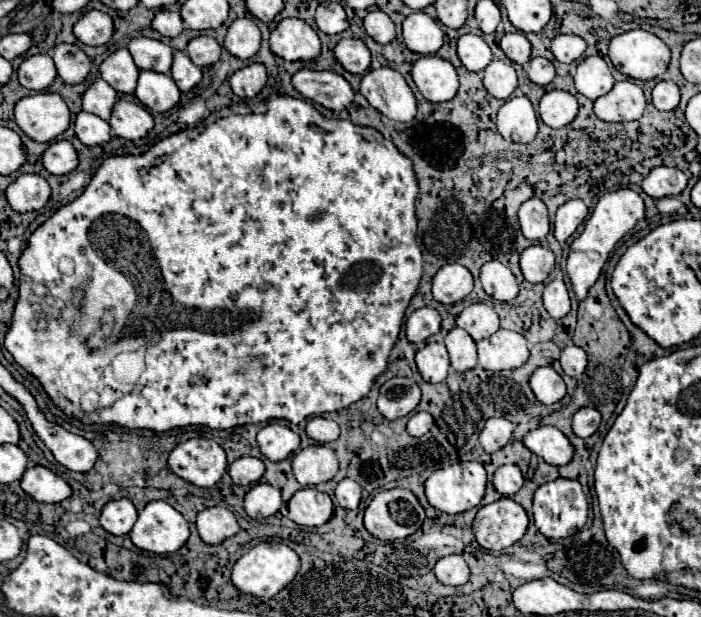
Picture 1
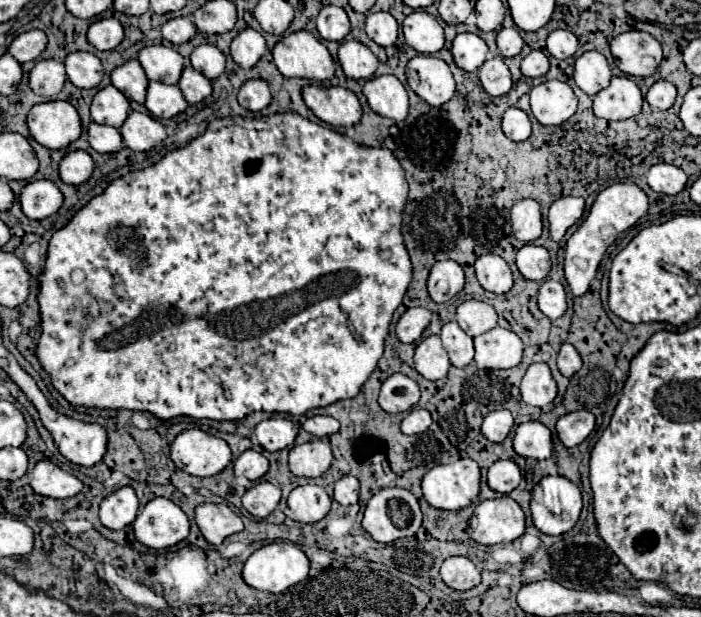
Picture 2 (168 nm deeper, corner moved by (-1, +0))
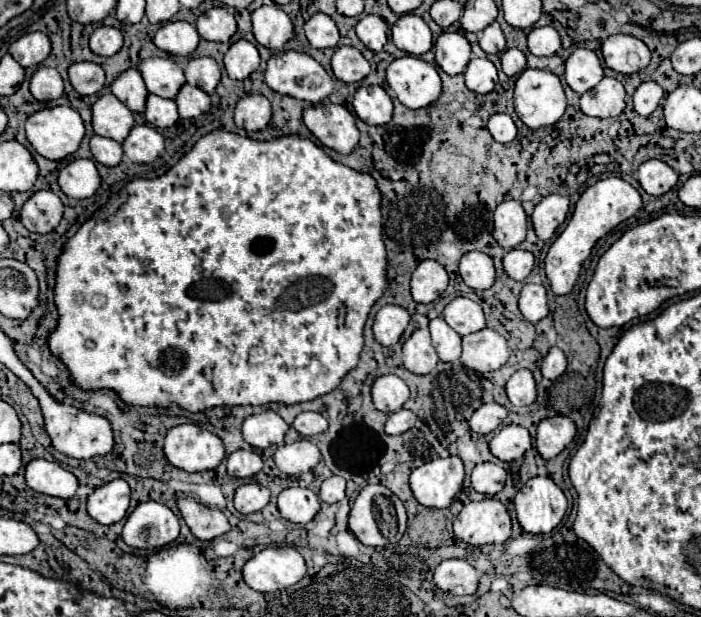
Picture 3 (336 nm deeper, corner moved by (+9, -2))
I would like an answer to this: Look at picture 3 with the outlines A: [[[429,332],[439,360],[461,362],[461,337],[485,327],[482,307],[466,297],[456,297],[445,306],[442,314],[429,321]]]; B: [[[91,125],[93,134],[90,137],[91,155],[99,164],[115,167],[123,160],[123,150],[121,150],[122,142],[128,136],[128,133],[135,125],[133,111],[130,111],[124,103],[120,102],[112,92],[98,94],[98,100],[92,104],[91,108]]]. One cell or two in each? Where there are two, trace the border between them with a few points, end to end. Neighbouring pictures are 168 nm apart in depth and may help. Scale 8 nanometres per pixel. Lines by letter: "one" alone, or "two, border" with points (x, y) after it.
A: two, border (440, 315), (450, 326), (461, 336)
B: two, border (93, 134), (96, 133), (113, 138), (121, 144)

